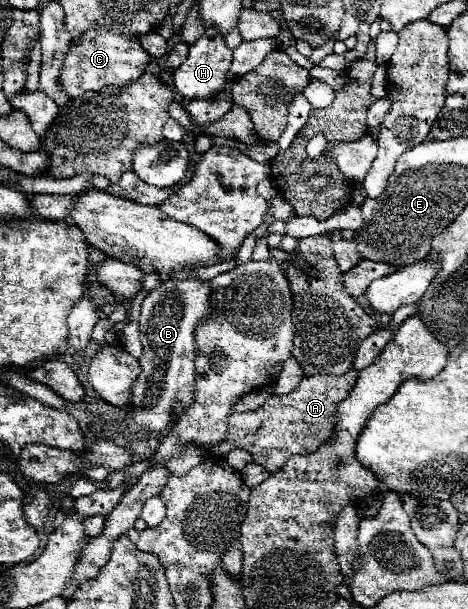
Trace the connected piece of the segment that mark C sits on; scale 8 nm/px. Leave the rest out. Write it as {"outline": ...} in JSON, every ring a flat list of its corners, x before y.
{"outline":[[104,27,88,29,64,53,58,85,70,99,78,97,86,91,98,91,106,85,124,87,128,83,134,83,144,73,148,59,150,59,150,55,140,47,138,37,124,37,122,33,114,33]]}

